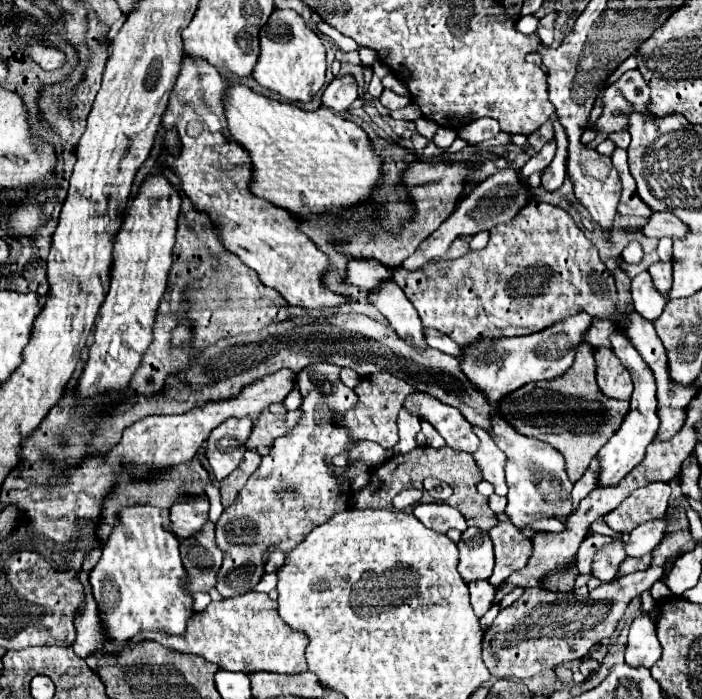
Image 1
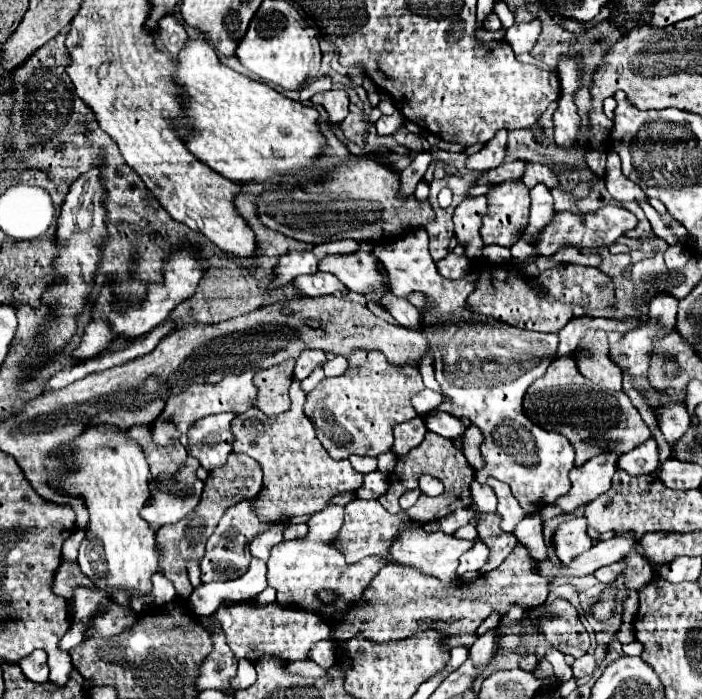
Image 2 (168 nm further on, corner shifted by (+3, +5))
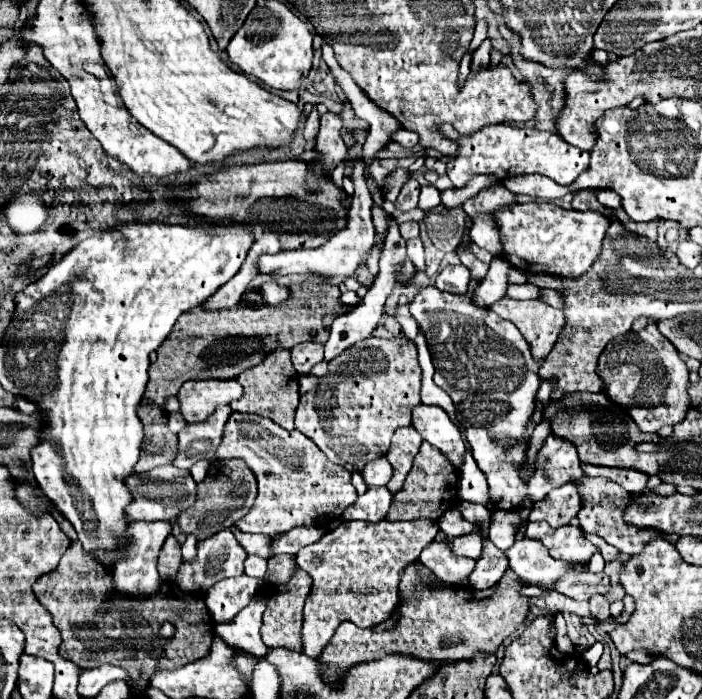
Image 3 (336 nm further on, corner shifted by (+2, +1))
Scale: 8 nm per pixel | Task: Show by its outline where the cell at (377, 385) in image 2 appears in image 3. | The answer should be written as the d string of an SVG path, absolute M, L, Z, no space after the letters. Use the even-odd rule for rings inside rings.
M366 338L328 362L328 374L318 380L318 388L300 398L300 406L296 410L296 430L306 434L328 460L348 468L350 472L358 472L364 468L364 462L386 456L396 428L410 426L412 410L420 404L420 374L418 352L412 340Z

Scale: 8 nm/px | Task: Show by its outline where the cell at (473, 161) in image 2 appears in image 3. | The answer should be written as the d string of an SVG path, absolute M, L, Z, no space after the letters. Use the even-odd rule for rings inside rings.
M446 123L440 131L448 138L462 144L462 150L456 154L456 160L448 164L448 178L456 188L464 188L468 180L476 174L492 174L498 180L506 180L508 176L518 174L544 174L558 184L572 184L590 164L590 154L570 146L558 134L538 132L532 128L512 128L508 124L492 124L476 132L474 136L462 136Z

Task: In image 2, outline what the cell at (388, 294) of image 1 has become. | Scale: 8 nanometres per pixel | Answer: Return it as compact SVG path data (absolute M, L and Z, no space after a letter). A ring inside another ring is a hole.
M359 242L359 250L355 254L323 258L319 262L319 270L337 276L349 290L359 292L379 304L379 298L383 296L383 276L377 272L377 264L379 260L373 256L373 244Z

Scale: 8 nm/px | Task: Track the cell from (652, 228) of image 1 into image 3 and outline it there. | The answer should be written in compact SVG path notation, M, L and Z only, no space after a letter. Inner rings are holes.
M552 202L514 204L496 212L502 228L504 258L524 274L554 274L566 278L582 276L600 256L610 220L600 212L564 210Z

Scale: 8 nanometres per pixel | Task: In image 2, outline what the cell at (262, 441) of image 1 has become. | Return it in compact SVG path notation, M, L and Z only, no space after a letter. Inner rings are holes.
M293 379L289 397L292 401L289 412L269 416L265 422L255 408L233 420L233 452L251 456L263 470L263 488L253 502L253 512L265 524L289 516L315 514L327 508L331 498L355 492L363 484L363 474L355 472L349 460L333 460L317 440L311 420L303 414L306 394L300 381Z

